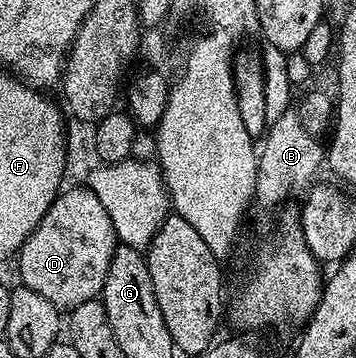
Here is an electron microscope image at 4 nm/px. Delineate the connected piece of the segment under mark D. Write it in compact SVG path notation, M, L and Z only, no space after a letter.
M87 187L68 189L59 192L52 207L48 207L44 219L40 219L36 231L28 235L28 239L16 254L18 273L22 276L21 284L36 291L36 295L44 295L44 299L48 299L48 303L52 303L60 311L72 311L80 303L88 303L101 294L108 267L112 267L114 250L120 244L117 234L114 233L112 219L108 217L103 204L93 191Z

